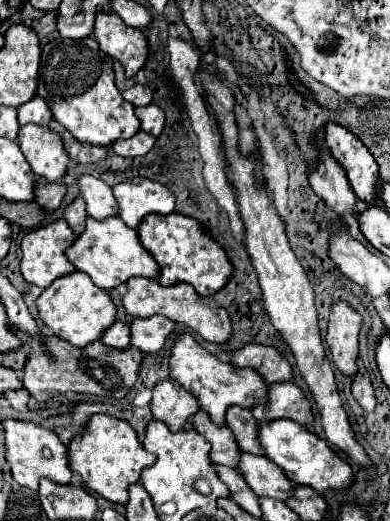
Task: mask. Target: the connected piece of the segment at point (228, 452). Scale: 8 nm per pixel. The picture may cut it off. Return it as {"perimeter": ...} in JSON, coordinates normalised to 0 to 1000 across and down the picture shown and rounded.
{"perimeter":[[[505,789],[505,797],[495,797],[495,823],[505,831],[515,831],[536,850],[541,850],[541,866],[536,866],[536,881],[546,889],[562,893],[582,893],[608,900],[608,881],[613,881],[613,858],[603,850],[597,831],[577,820],[577,816],[551,816],[536,808],[536,797],[526,789]]]}

